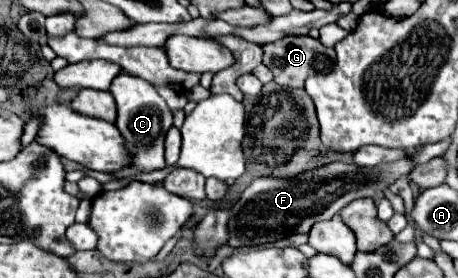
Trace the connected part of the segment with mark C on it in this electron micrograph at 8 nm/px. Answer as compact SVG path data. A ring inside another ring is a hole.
M121 73L119 77L115 77L115 81L111 83L111 95L115 97L117 103L117 121L115 127L119 129L121 137L125 139L131 163L129 167L151 173L155 169L165 169L165 157L163 157L163 141L167 131L173 125L173 115L167 107L167 103L163 101L163 97L159 97L159 93L155 91L155 87L135 75L127 75Z

